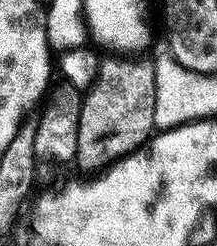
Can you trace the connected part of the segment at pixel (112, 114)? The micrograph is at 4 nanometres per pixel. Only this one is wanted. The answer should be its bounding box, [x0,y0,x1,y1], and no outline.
[75,56,156,172]

